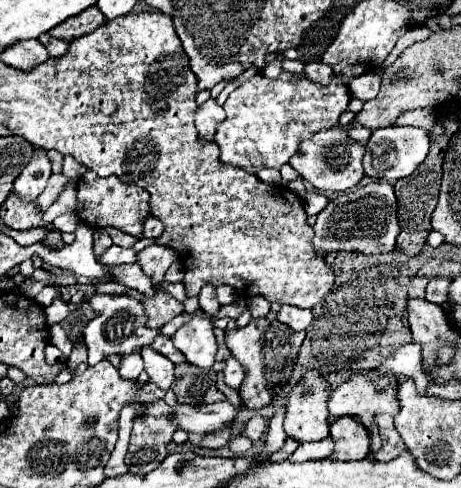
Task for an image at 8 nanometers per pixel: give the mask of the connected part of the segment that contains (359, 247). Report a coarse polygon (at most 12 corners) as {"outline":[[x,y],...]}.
{"outline":[[389,183],[339,195],[317,215],[323,255],[393,251],[401,229]]}

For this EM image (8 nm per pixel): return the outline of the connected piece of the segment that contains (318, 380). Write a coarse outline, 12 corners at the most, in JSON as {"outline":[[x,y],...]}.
{"outline":[[307,371],[287,395],[285,433],[329,435],[329,381]]}

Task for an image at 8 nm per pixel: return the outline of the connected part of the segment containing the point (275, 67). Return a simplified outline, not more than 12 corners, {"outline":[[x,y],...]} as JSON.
{"outline":[[282,57],[268,62],[262,74],[276,79],[282,71]]}

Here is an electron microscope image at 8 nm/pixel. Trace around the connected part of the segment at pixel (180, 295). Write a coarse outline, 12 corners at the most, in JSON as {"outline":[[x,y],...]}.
{"outline":[[163,281],[161,287],[169,291],[175,299],[187,299],[183,283],[167,283]]}

